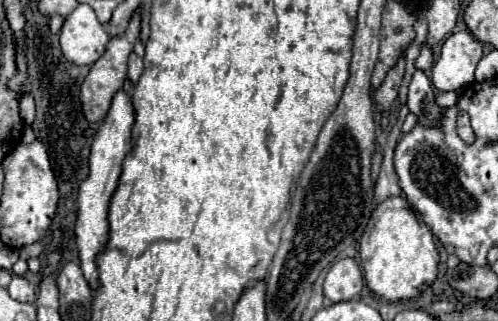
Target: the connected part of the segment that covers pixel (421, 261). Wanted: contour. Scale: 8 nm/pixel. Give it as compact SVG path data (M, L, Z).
M402 196L388 198L386 202L376 206L360 239L359 257L366 286L388 302L416 298L424 290L424 286L432 284L438 276L438 250L434 246L434 236L432 236L430 228L410 208L406 208L406 198L402 198Z

